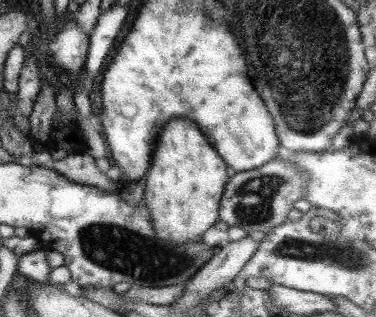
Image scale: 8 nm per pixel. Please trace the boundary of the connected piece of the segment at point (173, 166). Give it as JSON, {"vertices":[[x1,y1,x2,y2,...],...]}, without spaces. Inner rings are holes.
{"vertices":[[167,120,159,128,150,154,142,193,155,236,177,245,199,240,218,220,219,199,230,174,227,164,193,122]]}

